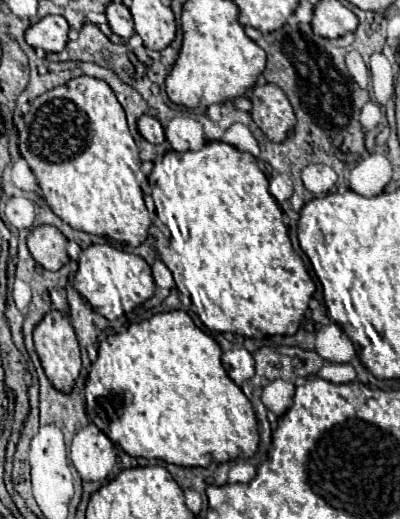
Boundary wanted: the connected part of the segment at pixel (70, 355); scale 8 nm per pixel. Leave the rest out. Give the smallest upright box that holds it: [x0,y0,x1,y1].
[34,312,82,392]

